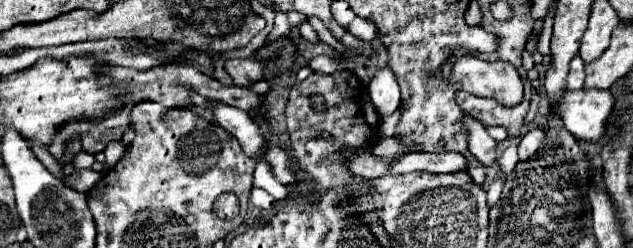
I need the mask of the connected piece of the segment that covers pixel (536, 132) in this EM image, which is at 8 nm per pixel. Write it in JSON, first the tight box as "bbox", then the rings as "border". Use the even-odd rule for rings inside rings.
{"bbox":[518,128,544,160],"border":[[[540,128],[530,130],[530,132],[520,140],[520,144],[518,144],[518,156],[520,156],[520,160],[528,160],[528,158],[540,148],[542,138],[544,138],[544,130],[540,130]]]}

